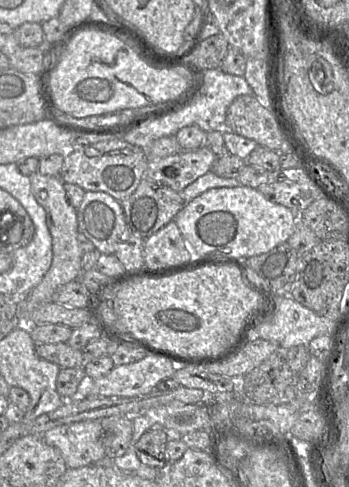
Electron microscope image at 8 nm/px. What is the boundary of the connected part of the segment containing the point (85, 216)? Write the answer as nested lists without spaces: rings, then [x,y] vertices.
[[[85,191],[76,209],[78,231],[105,255],[113,255],[127,233],[121,202],[102,191]]]

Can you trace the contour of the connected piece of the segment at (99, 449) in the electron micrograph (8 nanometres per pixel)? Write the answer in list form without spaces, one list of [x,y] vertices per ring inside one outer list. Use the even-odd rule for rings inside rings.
[[[87,420],[52,428],[42,434],[44,441],[58,449],[67,468],[80,468],[105,458],[100,420]]]

